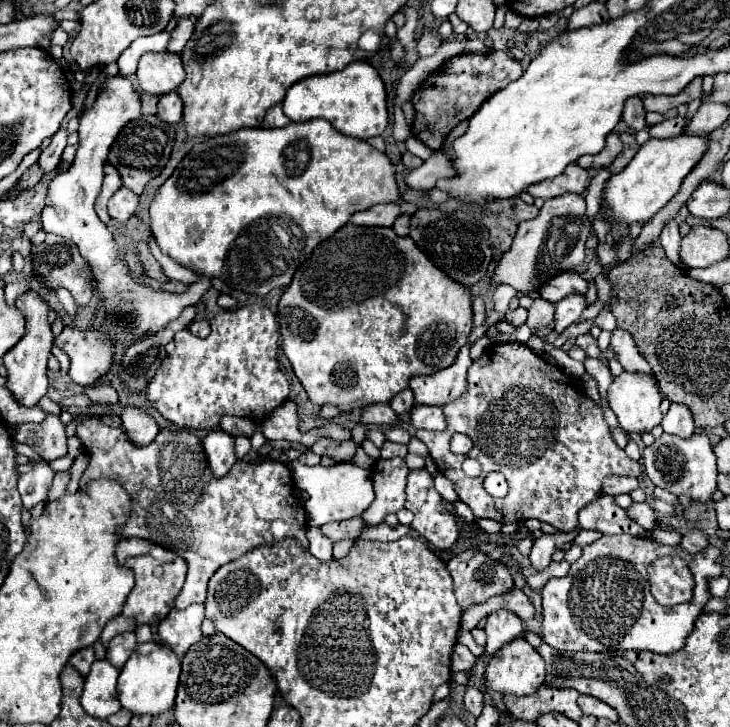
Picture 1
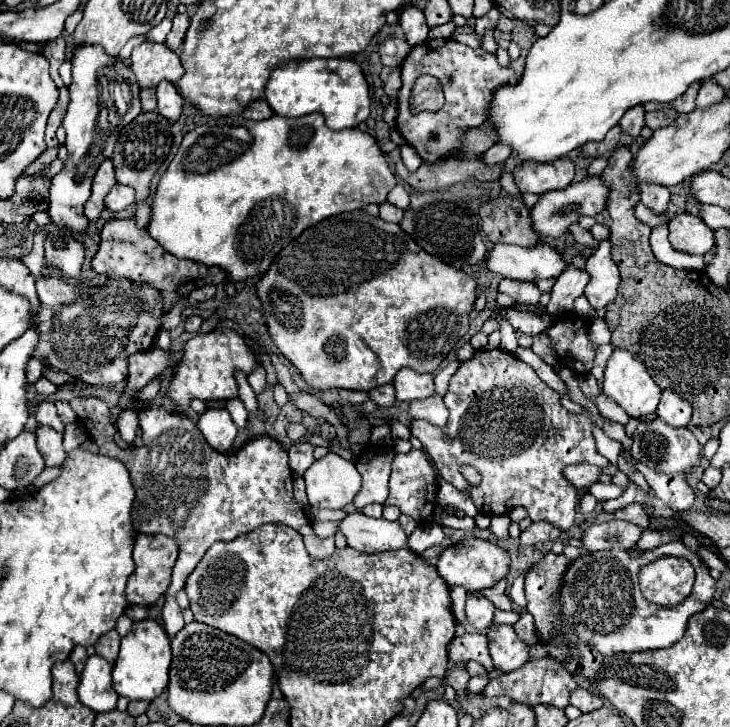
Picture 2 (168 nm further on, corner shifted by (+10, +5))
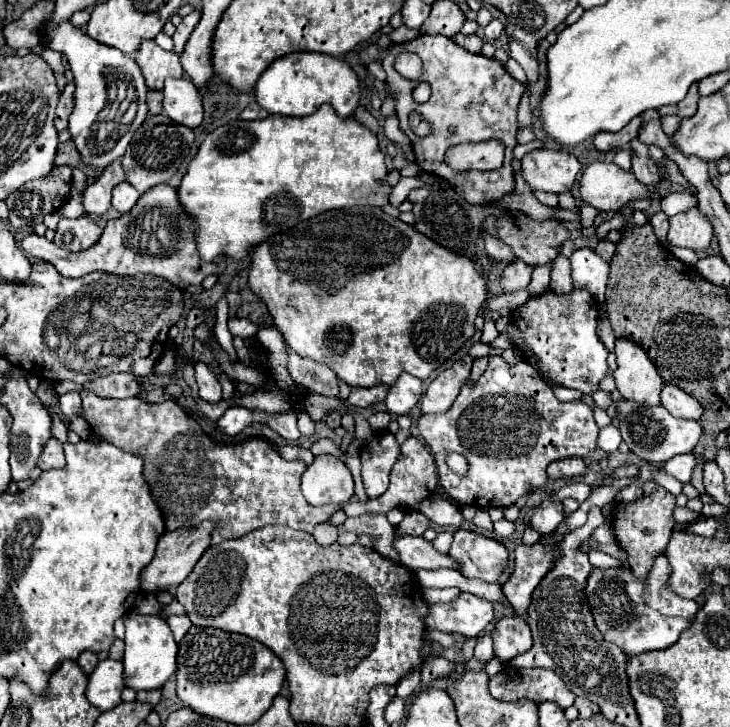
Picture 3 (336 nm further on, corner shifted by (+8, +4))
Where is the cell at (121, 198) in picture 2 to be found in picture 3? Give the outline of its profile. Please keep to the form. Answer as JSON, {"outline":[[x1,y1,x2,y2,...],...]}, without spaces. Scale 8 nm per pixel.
{"outline":[[122,181,120,185,114,187,114,193,112,193,112,207,118,209,120,213,128,213,134,203,138,201,140,193,128,183,128,181]]}

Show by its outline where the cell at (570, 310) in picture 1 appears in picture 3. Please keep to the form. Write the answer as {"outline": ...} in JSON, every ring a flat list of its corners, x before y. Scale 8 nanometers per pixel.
{"outline":[[576,249,570,257,570,263,574,285,588,289,594,295,594,299,602,303,610,273,608,261,598,257,594,249]]}

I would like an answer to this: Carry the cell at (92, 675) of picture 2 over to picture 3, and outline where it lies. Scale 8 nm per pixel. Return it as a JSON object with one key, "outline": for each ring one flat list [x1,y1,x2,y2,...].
{"outline":[[114,659,100,661,88,679,90,681,88,681,86,697,96,709,108,711,122,701,120,693,124,689,124,679,122,679,120,661,114,661]]}

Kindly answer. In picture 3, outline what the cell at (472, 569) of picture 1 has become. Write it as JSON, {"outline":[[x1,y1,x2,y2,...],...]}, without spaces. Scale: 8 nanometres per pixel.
{"outline":[[466,529,454,533,450,555,462,561,462,575,482,581,498,581,508,563,508,549,500,541]]}

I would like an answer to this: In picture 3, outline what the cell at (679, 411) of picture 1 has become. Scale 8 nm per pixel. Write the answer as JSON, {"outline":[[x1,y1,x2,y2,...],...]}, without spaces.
{"outline":[[664,383,662,389,662,405,674,415,674,417,682,417,682,419,700,419,702,417,702,405,690,397,688,393,684,393,682,389,678,389,672,383]]}

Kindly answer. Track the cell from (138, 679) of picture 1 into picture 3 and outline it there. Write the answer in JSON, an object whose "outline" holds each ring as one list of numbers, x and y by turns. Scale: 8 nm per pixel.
{"outline":[[128,613,124,617,126,625,126,649,124,649,124,681,128,687,136,691,150,691,160,689,168,677,176,671,176,653,178,645,170,633,168,623,158,615,140,615,140,613]]}

